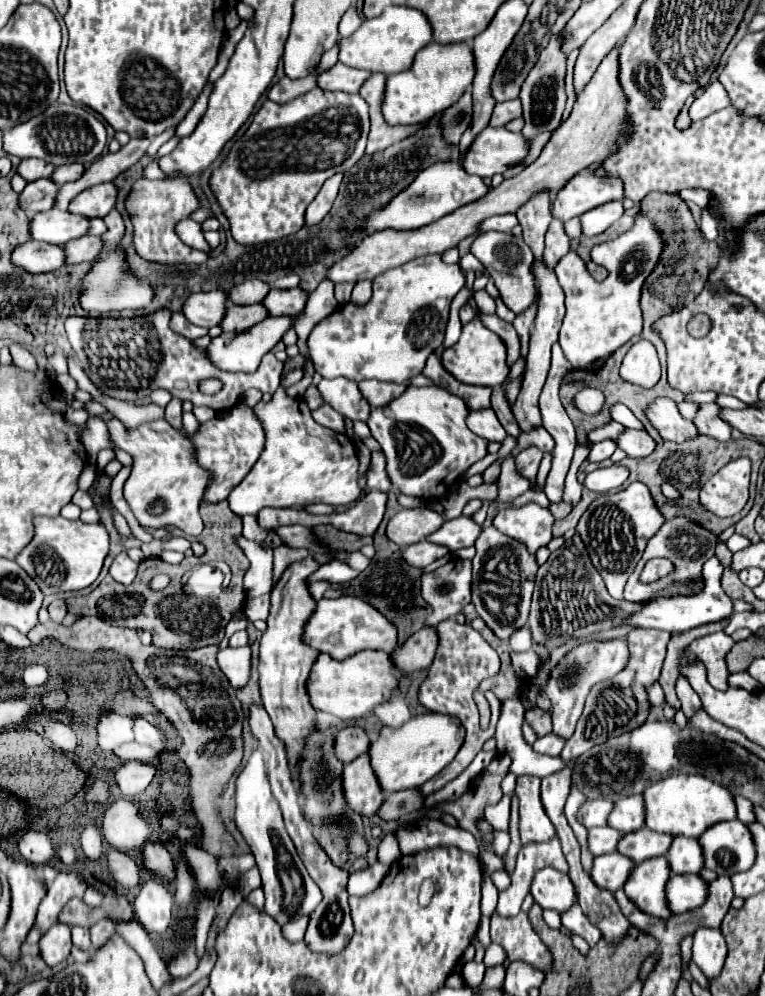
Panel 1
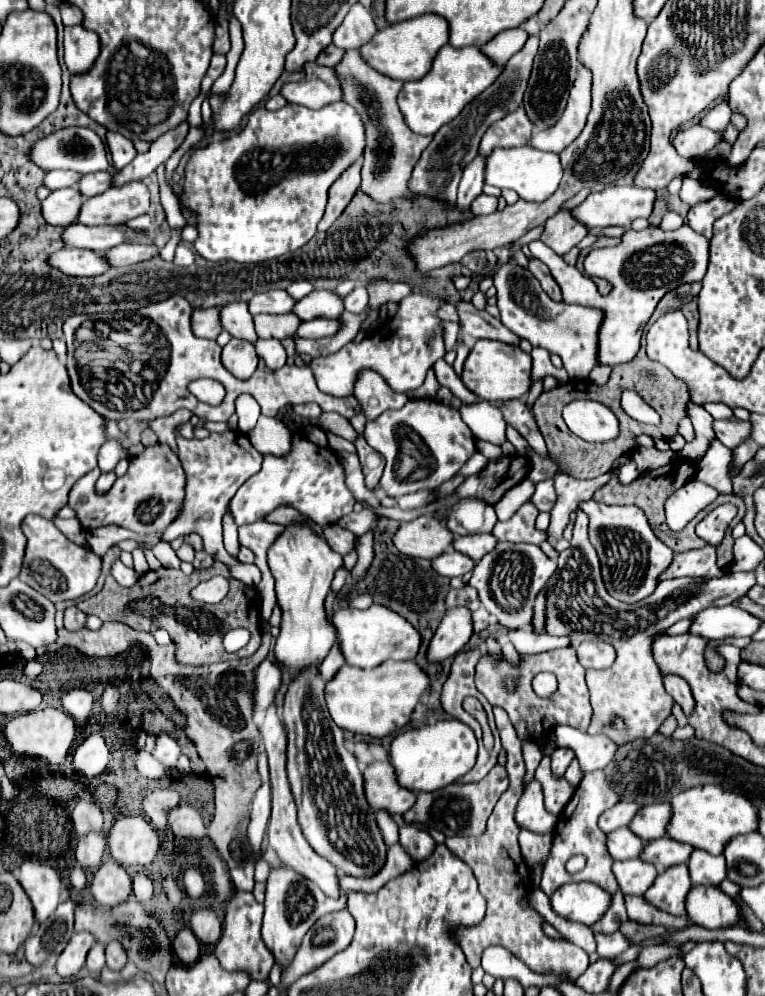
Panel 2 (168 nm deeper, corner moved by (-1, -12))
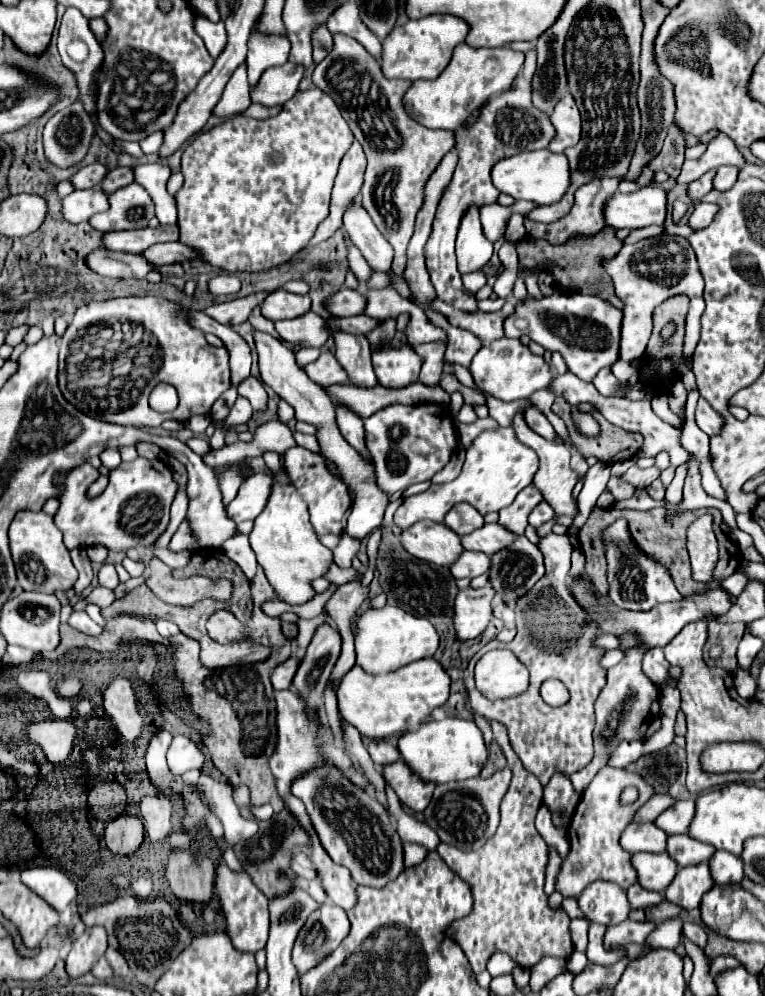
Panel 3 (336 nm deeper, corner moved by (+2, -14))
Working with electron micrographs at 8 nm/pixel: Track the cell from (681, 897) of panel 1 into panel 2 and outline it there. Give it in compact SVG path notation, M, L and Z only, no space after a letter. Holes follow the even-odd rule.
M694 886L686 898L686 910L694 924L710 930L728 926L748 928L738 902L726 896L718 886Z

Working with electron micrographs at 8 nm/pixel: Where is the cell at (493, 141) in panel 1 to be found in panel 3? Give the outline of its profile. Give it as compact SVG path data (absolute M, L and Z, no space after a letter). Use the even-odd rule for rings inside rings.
M549 150L519 152L515 156L499 160L491 170L493 186L513 196L515 200L529 200L535 204L553 204L561 200L565 188L569 188L569 164L565 154L553 154Z

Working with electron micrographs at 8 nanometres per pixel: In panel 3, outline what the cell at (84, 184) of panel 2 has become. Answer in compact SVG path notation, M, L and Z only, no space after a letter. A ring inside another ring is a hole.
M115 168L115 170L109 170L105 174L105 178L101 180L101 190L107 194L113 194L115 188L121 188L121 186L131 184L131 182L133 182L131 168Z

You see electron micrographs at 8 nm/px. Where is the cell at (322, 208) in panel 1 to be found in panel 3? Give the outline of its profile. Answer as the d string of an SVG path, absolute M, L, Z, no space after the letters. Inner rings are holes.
M355 140L353 146L349 148L349 152L341 160L337 178L335 178L335 186L333 186L333 194L331 194L331 212L319 224L313 240L309 242L311 246L327 240L329 236L335 234L337 228L341 228L345 210L359 196L359 188L363 184L363 172L365 172L365 154L363 154L361 144L357 144L357 140Z

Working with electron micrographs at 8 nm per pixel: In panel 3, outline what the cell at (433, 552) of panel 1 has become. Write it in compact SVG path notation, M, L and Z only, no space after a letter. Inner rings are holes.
M463 552L453 566L449 566L453 578L475 578L489 570L489 556L481 552Z

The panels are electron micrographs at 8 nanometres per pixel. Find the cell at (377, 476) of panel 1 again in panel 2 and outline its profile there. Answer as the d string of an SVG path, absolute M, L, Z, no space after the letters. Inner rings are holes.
M358 434L358 438L354 440L354 446L356 446L358 458L360 458L360 464L362 464L366 486L374 488L380 482L380 476L382 476L382 470L384 470L384 458L374 448L370 448L366 444L362 434Z

